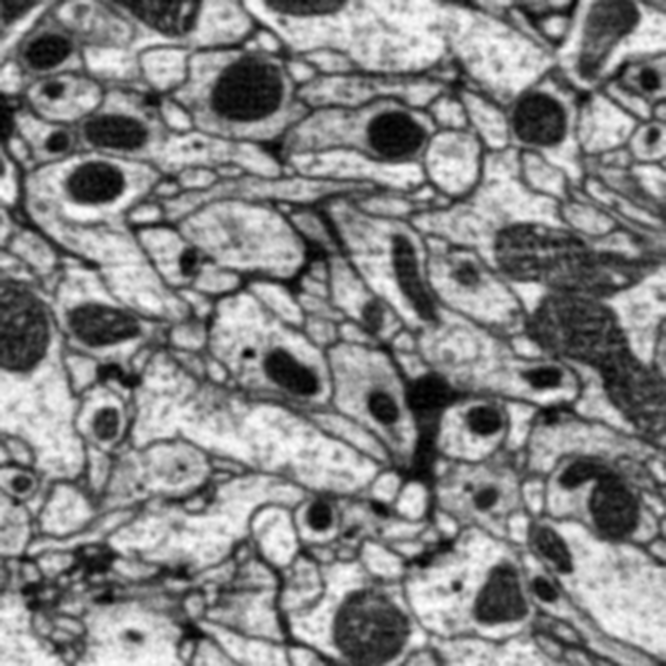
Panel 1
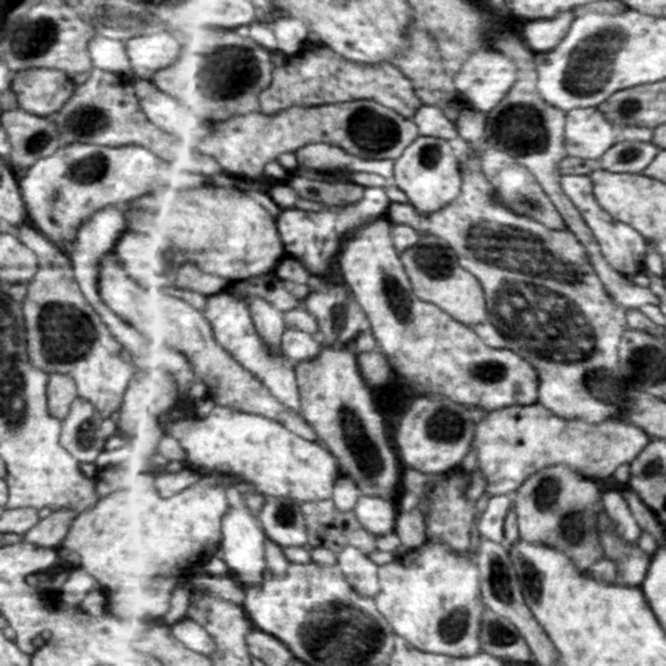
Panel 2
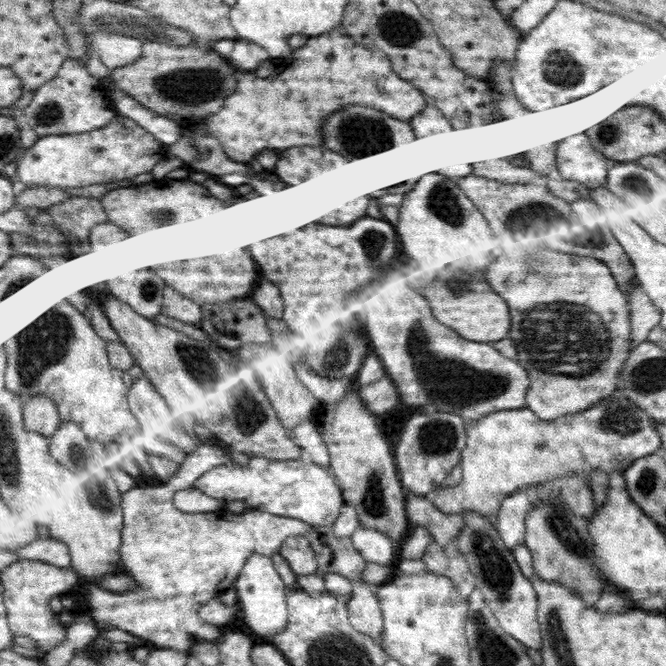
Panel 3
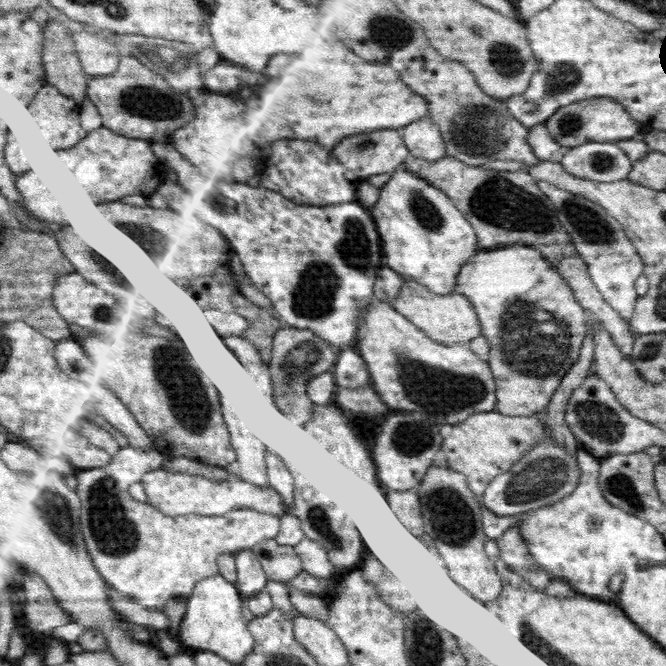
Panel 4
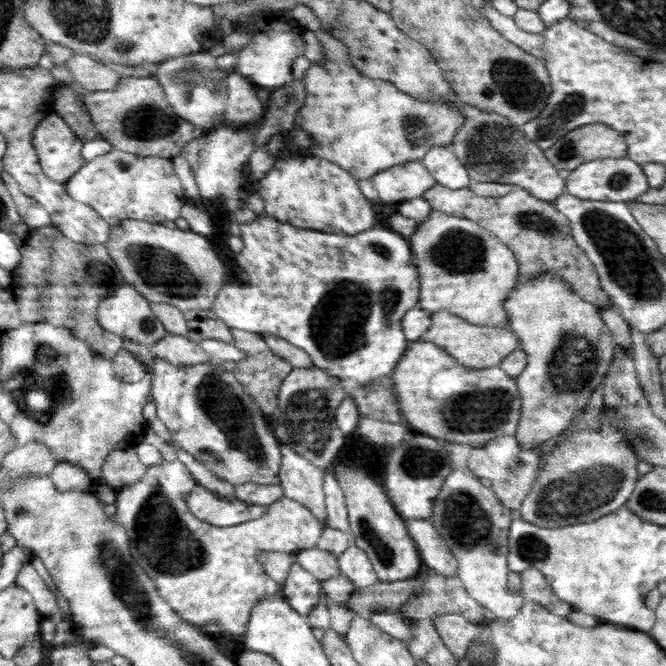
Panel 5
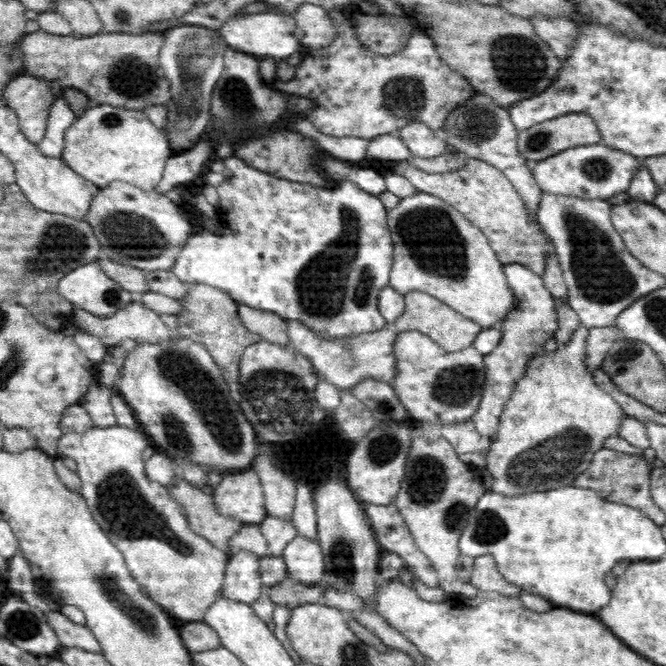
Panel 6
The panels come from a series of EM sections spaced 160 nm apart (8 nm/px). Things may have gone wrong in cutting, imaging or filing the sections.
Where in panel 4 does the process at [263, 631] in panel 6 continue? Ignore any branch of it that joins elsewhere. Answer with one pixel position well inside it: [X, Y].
[214, 622]

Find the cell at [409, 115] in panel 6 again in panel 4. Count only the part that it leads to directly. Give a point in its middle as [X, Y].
[322, 92]

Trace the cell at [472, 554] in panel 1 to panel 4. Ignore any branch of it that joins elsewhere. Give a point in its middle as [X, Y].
[375, 636]

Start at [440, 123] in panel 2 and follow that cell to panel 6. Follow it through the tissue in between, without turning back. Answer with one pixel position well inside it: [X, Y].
[423, 142]

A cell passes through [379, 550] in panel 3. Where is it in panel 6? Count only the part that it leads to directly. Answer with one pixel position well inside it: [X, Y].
[304, 557]

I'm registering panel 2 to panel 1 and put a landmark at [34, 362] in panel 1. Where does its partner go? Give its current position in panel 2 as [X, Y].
[19, 368]

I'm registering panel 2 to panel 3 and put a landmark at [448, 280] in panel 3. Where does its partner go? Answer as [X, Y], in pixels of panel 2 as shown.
[426, 258]

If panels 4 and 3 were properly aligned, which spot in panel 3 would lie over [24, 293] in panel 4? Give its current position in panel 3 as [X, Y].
[53, 252]

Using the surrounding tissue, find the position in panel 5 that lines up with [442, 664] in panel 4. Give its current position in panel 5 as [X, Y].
[500, 662]

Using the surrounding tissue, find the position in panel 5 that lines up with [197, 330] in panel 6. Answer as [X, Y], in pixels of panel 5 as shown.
[228, 369]

